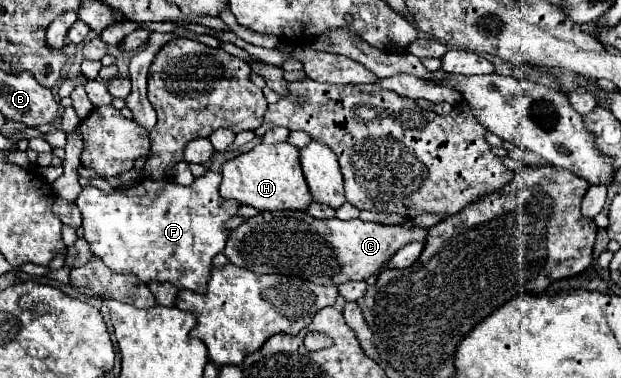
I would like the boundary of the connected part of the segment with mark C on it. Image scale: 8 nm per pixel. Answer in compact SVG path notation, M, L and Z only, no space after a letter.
M284 210L284 212L260 212L248 220L244 220L238 228L230 230L224 254L230 264L246 268L254 274L294 274L298 278L310 280L314 284L344 284L352 280L366 280L372 274L376 274L390 258L392 254L404 246L406 242L424 242L428 230L426 228L402 228L402 226L382 226L374 222L362 222L362 220L316 220L308 212L300 210Z

